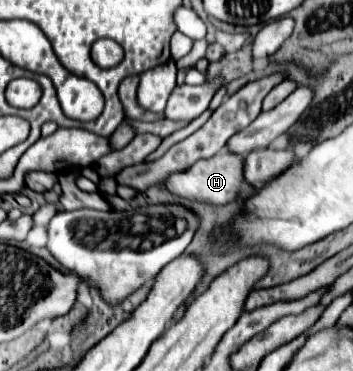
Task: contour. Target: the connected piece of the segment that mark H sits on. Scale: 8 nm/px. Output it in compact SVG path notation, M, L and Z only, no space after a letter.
M222 150L216 156L212 156L212 158L198 160L188 170L174 172L174 174L166 176L160 184L170 194L174 194L174 196L178 196L182 200L194 200L194 202L202 202L202 204L222 206L222 204L228 204L228 202L236 200L236 196L238 196L238 186L242 182L242 162L244 162L242 156Z

